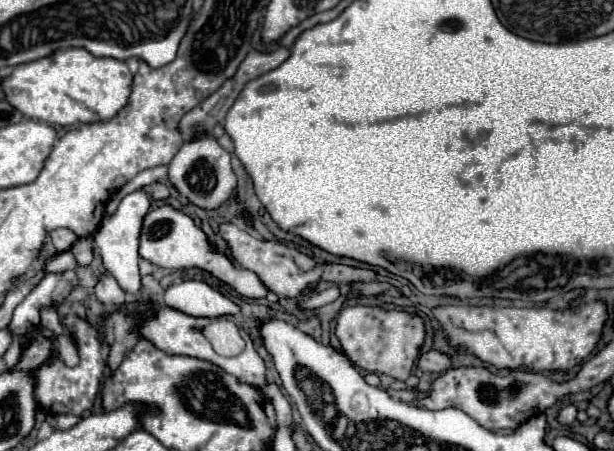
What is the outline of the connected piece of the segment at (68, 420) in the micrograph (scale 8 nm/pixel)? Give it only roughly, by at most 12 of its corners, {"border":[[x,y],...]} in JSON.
{"border":[[58,414],[46,418],[56,430],[68,430],[80,422],[80,416]]}

